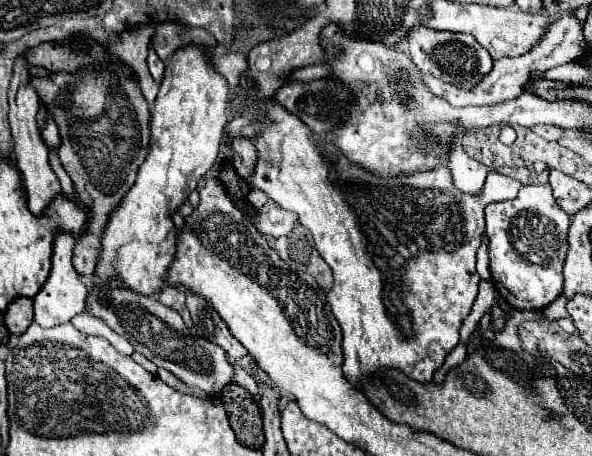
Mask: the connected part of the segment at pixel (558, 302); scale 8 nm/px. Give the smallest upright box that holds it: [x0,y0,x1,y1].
[543,294,569,320]

